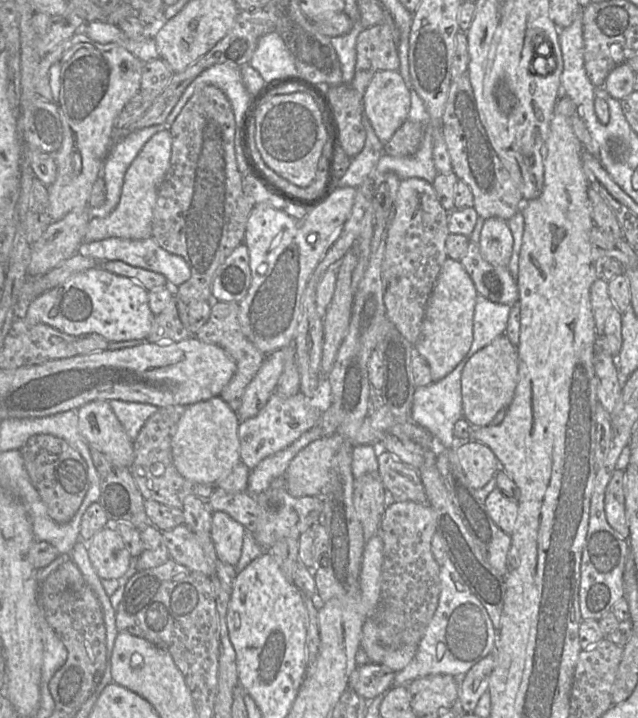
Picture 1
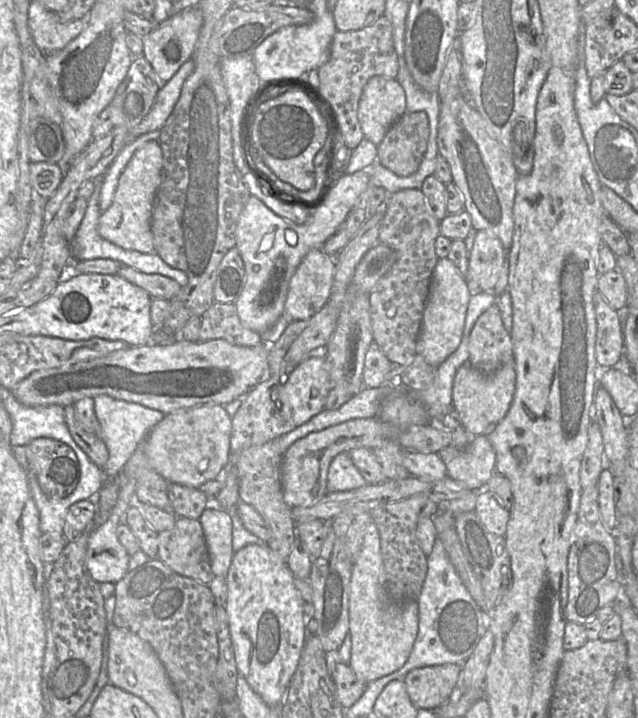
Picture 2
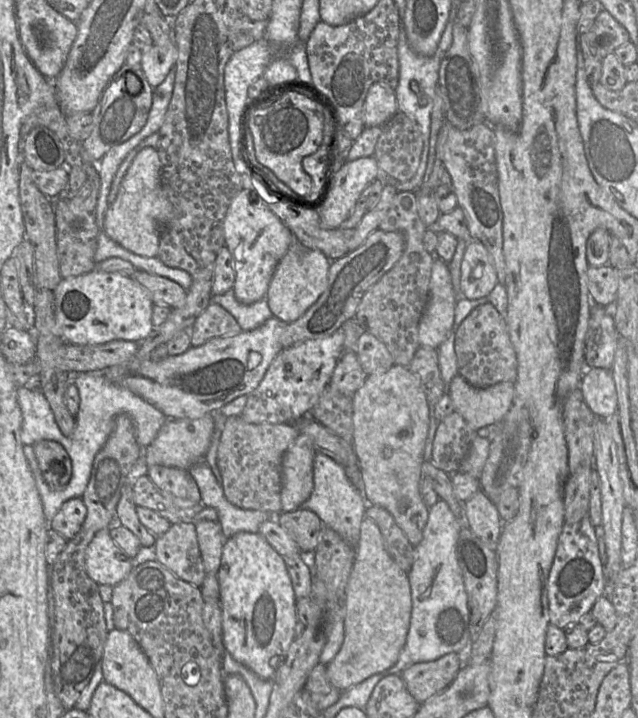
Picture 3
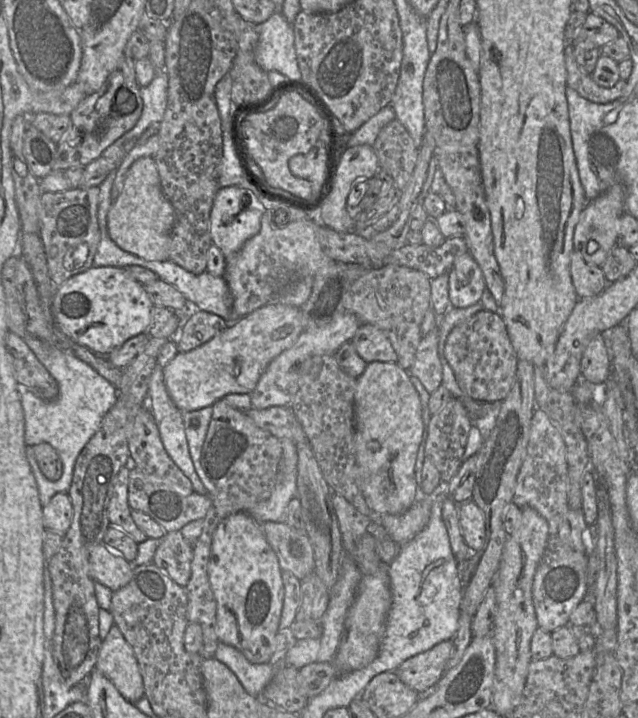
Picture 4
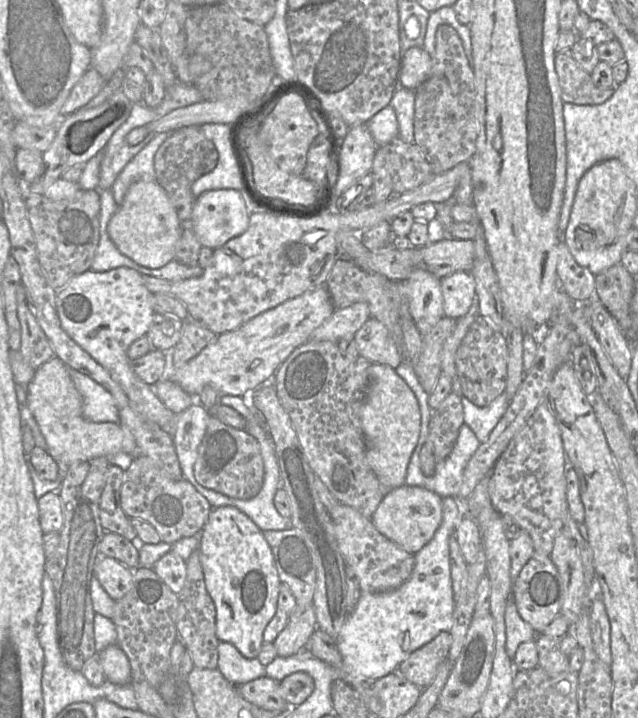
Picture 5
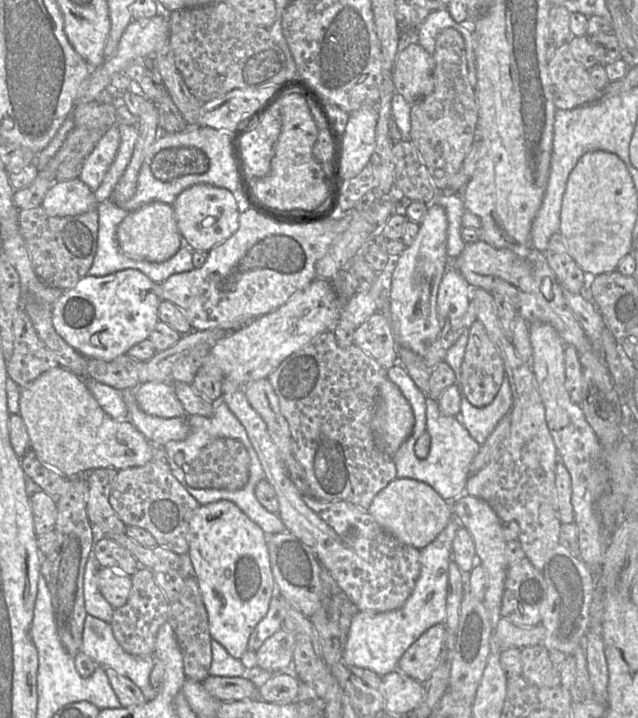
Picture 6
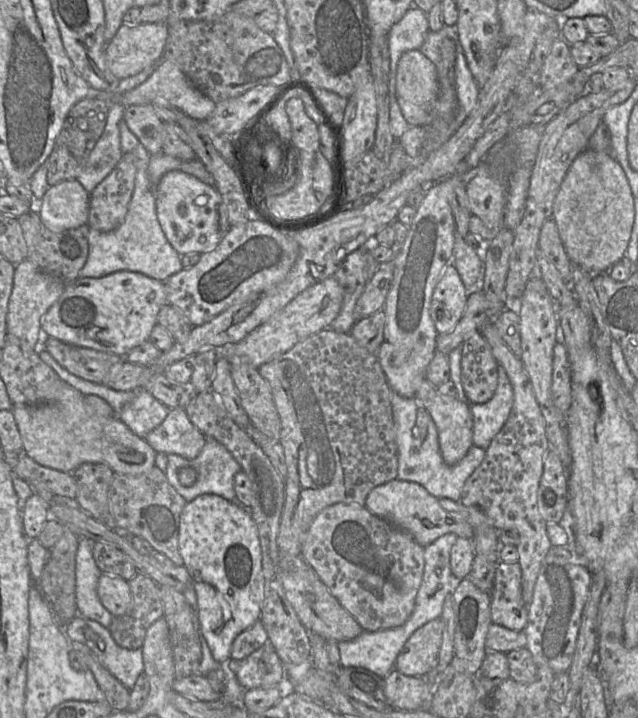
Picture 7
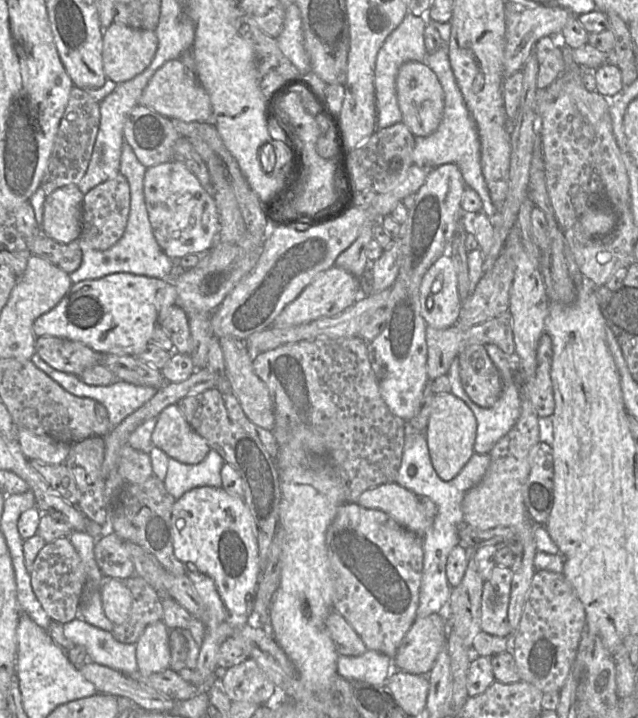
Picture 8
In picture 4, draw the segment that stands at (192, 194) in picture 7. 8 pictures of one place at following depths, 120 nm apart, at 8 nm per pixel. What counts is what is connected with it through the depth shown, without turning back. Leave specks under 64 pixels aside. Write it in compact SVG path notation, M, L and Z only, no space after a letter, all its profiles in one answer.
M228 186L217 192L210 213L210 234L213 245L220 249L225 258L237 253L247 240L259 232L264 209L257 196L261 196L257 187L249 190Z

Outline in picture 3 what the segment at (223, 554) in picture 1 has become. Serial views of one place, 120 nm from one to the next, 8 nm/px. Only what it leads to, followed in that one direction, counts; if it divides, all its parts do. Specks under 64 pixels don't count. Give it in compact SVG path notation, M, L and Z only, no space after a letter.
M218 521L195 522L197 540L206 573L217 575L226 537Z

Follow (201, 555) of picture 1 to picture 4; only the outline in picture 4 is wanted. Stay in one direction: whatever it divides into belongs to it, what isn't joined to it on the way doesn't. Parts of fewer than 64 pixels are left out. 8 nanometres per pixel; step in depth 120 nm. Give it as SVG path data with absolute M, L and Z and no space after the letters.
M181 531L166 532L161 538L152 563L176 584L186 587L191 576L193 544L188 543Z

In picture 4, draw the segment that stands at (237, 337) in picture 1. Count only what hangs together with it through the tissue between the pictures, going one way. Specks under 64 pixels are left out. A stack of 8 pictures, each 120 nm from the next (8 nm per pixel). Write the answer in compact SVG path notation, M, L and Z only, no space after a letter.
M193 311L180 321L180 331L176 338L178 352L193 350L211 340L229 323L222 317L202 311Z

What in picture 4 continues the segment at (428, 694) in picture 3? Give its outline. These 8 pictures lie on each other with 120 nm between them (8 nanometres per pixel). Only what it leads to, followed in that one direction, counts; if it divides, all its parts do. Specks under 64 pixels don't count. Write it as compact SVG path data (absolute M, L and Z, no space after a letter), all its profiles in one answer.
M453 638L444 640L405 660L395 672L408 687L419 694L427 694L444 675L453 647Z

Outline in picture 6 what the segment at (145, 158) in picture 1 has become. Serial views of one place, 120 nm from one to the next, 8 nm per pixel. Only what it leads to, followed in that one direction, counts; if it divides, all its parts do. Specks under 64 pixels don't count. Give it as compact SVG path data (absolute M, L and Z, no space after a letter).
M152 202L129 212L118 226L116 236L124 255L133 260L156 263L174 256L183 242L172 205L162 202Z

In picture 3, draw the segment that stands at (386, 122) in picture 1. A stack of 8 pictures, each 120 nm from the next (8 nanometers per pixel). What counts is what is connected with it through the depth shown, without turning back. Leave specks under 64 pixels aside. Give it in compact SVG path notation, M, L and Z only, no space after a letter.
M373 83L363 105L365 127L382 127L398 112L395 89L385 83Z

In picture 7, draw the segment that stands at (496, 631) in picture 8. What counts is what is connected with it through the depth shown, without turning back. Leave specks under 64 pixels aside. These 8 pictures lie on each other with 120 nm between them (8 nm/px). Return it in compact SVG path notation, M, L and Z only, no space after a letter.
M499 562L490 591L492 624L514 631L524 630L528 620L528 607L529 604L522 598L519 563Z

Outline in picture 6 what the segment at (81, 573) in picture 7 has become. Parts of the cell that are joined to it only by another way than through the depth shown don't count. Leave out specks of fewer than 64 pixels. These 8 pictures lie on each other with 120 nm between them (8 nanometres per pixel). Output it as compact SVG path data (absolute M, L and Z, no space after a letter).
M92 551L87 559L83 593L86 613L107 623L111 623L114 608L101 595L97 585L97 574L100 569L95 553Z

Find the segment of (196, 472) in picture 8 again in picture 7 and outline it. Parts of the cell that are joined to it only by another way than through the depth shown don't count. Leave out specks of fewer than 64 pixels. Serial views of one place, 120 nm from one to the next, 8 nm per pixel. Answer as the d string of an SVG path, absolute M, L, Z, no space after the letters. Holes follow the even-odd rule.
M206 438L201 452L193 459L186 459L177 454L168 454L165 473L169 483L187 502L202 494L215 494L240 504L234 490L234 476L239 471L241 471L241 467L230 452L217 440ZM186 467L195 469L198 475L196 482L192 486L183 486L179 481L179 471Z

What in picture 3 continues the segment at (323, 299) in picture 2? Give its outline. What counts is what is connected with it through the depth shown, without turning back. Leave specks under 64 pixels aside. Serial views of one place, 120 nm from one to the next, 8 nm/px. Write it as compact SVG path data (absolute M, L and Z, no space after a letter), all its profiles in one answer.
M293 241L278 263L265 296L273 316L286 324L299 319L326 289L330 264L331 261L321 251Z

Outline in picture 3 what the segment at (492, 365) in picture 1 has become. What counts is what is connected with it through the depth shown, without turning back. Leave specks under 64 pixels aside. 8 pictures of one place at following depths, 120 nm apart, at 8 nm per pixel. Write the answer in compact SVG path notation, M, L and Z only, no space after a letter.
M459 374L452 378L448 390L455 412L474 431L499 422L513 404L514 393L512 382L476 388Z

